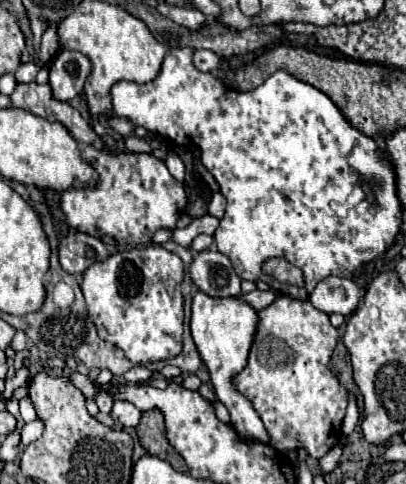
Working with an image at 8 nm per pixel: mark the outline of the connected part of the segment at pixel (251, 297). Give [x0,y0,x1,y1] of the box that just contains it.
[240,291,276,311]

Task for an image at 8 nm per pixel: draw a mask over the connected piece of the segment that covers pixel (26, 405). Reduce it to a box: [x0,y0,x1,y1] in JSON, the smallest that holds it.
[20,397,36,423]

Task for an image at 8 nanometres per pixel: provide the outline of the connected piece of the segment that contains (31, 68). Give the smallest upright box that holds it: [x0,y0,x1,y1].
[16,61,40,83]

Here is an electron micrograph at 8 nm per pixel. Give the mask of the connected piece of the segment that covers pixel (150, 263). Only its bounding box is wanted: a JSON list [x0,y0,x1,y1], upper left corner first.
[80,245,184,365]

